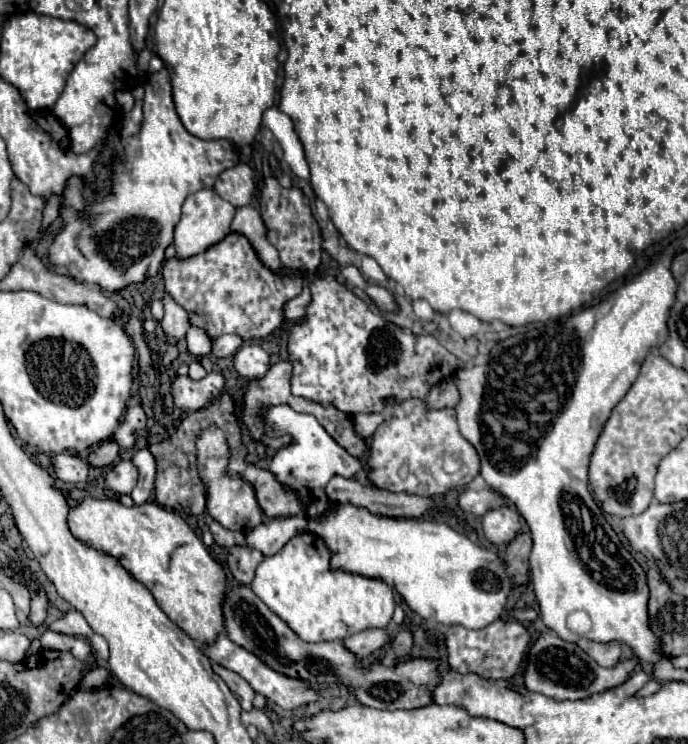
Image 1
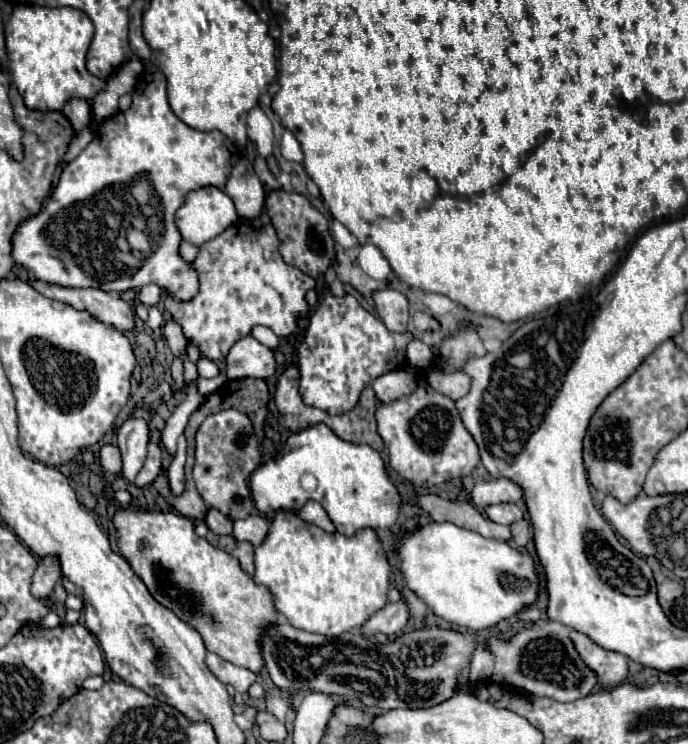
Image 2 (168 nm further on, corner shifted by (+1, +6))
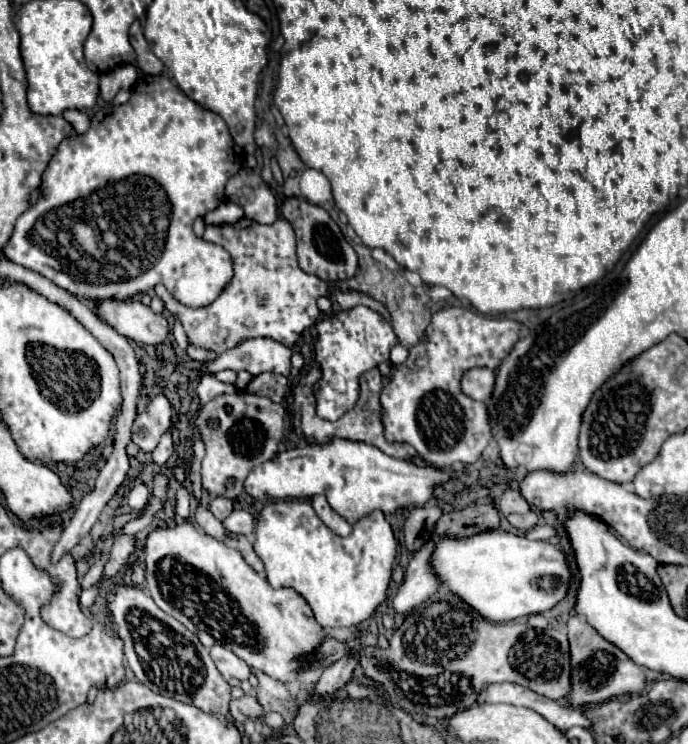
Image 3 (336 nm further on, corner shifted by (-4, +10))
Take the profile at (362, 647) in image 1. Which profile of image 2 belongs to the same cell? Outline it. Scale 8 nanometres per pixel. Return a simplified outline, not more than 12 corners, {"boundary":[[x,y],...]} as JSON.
{"boundary":[[405,600],[387,604],[361,626],[365,638],[399,636],[409,612]]}

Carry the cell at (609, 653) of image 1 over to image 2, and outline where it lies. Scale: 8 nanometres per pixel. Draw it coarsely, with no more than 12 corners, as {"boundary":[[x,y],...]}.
{"boundary":[[571,630],[577,652],[609,688],[627,678],[627,656]]}

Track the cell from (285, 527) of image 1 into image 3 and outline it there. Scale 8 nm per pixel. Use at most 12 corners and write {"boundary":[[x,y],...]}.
{"boundary":[[234,510],[222,520],[232,534],[252,534],[254,518],[246,510]]}

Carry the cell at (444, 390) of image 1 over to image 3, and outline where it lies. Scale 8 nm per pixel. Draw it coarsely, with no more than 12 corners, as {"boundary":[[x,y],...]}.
{"boundary":[[472,368],[462,376],[466,396],[488,402],[494,390],[490,368]]}

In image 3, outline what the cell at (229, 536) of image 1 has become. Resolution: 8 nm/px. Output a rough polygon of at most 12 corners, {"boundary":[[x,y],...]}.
{"boundary":[[228,498],[210,500],[210,510],[218,520],[234,510]]}

